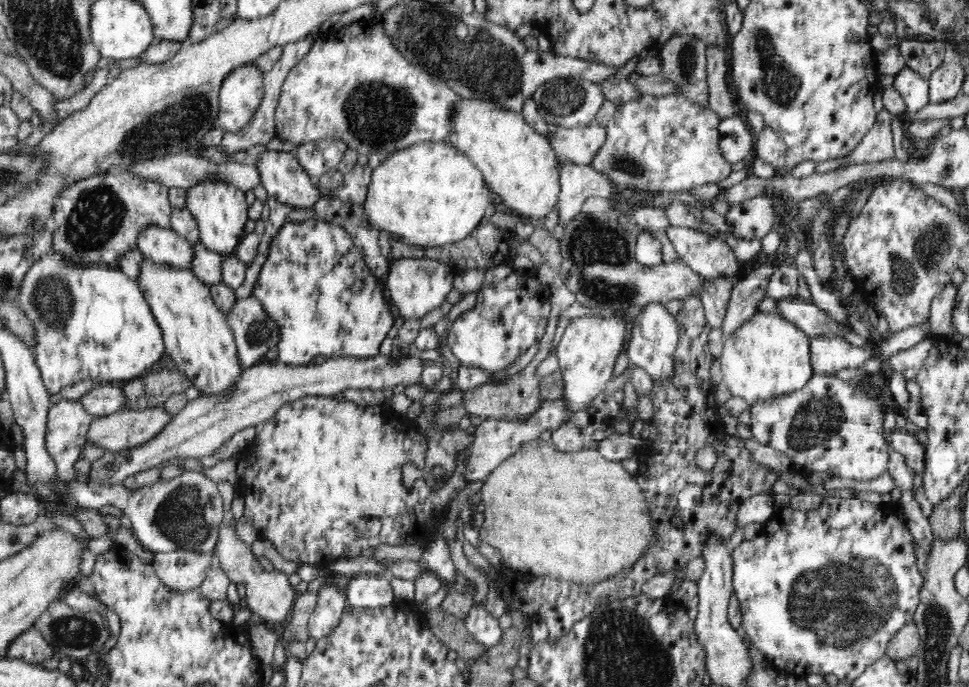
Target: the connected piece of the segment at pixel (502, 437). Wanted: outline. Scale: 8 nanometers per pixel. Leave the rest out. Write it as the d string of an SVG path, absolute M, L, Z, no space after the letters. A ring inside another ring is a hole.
M556 399L542 401L541 407L525 419L516 419L515 421L486 419L476 423L476 431L473 433L474 442L470 448L469 457L464 462L463 478L465 483L483 481L502 461L520 449L524 442L538 438L548 428L550 430L557 429L570 417L569 412L564 409L562 399Z

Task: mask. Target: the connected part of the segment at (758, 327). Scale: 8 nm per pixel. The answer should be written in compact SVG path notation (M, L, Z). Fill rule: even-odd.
M757 311L748 318L734 334L726 338L719 356L722 381L726 384L732 397L742 397L749 405L759 404L768 398L800 390L813 375L811 367L811 343L809 337L793 322L777 312L763 313Z

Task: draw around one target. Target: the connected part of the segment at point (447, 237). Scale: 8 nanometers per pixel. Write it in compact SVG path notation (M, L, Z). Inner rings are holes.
M447 139L440 142L428 141L416 143L415 145L403 148L399 151L393 151L388 154L380 164L373 169L370 174L370 184L367 188L367 198L363 203L364 215L371 226L382 230L385 233L391 233L394 237L404 243L404 245L438 248L444 244L453 244L468 237L480 225L482 217L486 214L486 208L491 204L490 189L485 181L482 171L468 158L463 152L460 152Z

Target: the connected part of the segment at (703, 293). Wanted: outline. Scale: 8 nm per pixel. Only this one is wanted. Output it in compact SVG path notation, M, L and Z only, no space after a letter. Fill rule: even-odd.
M721 277L720 279L705 278L702 289L699 291L706 320L714 328L720 329L726 306L730 300L731 290L737 284L739 277Z

